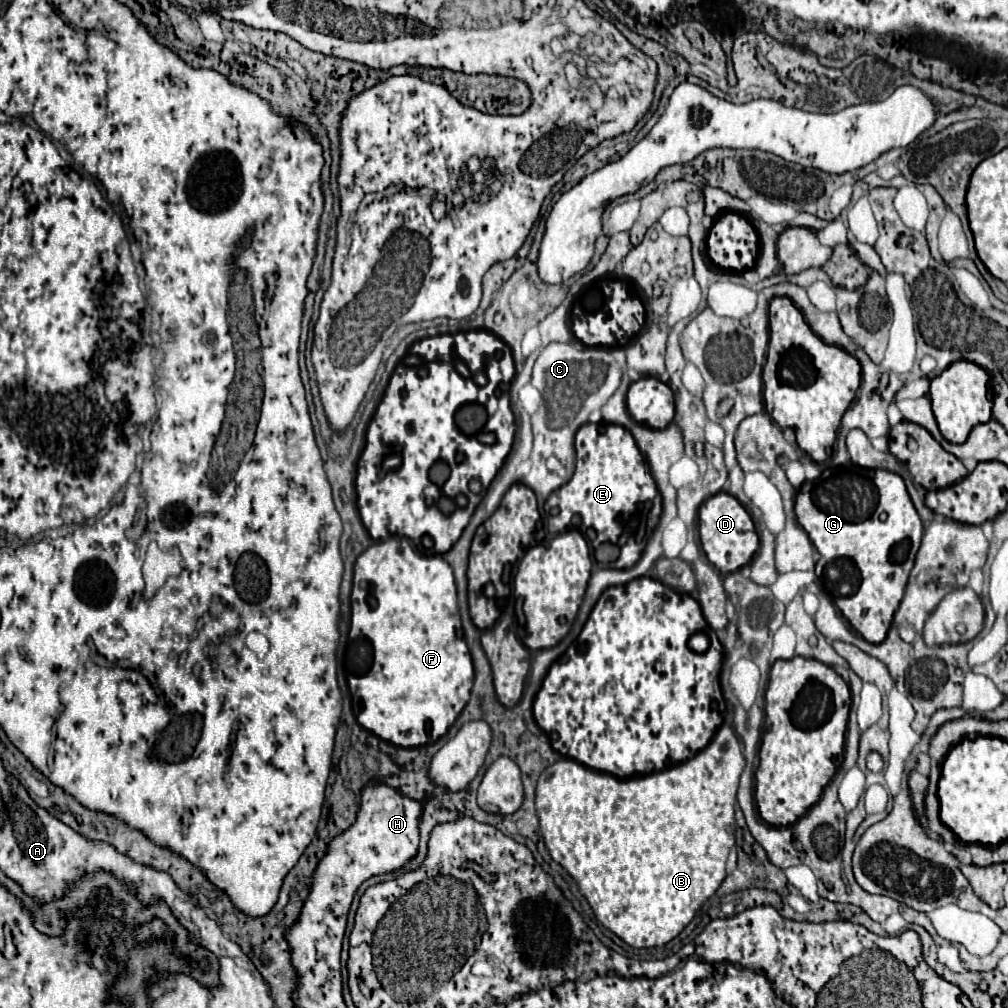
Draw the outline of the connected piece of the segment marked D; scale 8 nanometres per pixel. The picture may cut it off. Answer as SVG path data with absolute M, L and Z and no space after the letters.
M718 492L712 498L708 498L700 506L698 520L700 520L698 530L700 530L700 542L704 548L704 554L722 574L736 572L738 568L746 566L752 560L752 556L756 554L760 540L758 540L754 522L750 518L750 514L744 510L744 506L740 506L740 502L736 502L736 498L732 498L732 494Z

